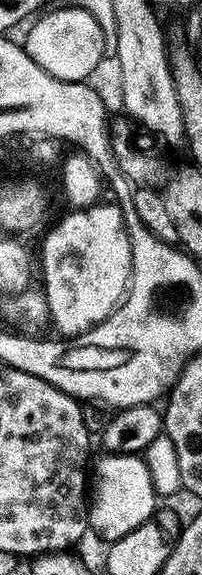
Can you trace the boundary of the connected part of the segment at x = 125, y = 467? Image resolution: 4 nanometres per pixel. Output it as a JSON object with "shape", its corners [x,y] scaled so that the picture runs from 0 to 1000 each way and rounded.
{"shape":[[[535,788],[510,795],[520,798],[475,812],[475,856],[446,861],[436,913],[460,932],[475,929],[510,941],[550,941],[624,934],[624,927],[683,920],[683,913],[738,908],[777,887],[782,863],[743,819],[693,791]]]}

